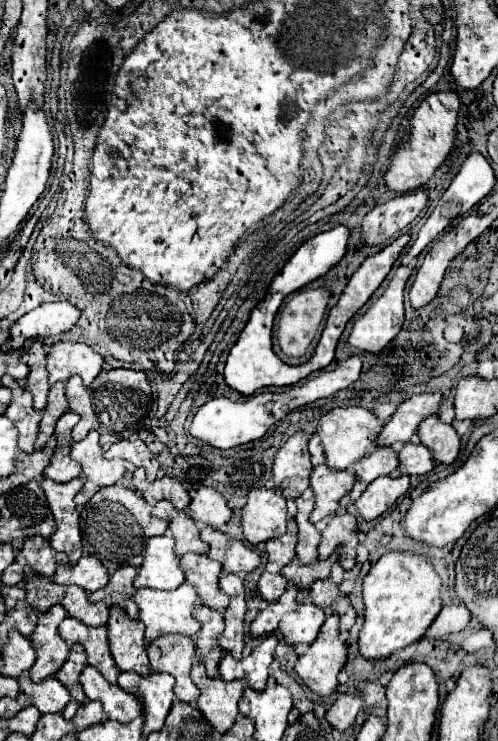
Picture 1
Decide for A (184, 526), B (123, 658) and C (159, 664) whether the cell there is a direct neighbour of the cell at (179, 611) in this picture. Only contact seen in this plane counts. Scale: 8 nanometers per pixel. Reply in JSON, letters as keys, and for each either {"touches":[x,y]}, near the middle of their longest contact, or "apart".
{"A":"apart","B":{"touches":[144,631]},"C":{"touches":[172,633]}}

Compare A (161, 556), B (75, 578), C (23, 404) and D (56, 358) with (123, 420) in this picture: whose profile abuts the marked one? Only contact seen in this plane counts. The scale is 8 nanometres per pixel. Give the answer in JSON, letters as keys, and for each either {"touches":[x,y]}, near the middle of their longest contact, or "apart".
{"A":"apart","B":"apart","C":"apart","D":{"touches":[81,379]}}

